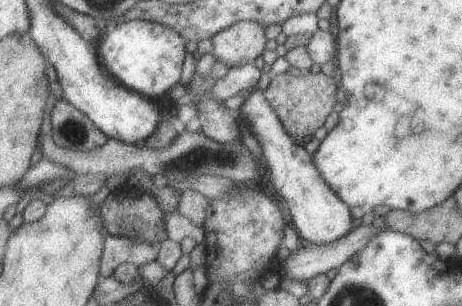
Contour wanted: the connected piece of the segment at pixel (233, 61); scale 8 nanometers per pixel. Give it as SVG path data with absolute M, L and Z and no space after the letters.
M241 21L212 36L212 54L228 68L245 66L263 55L267 40L258 22Z

